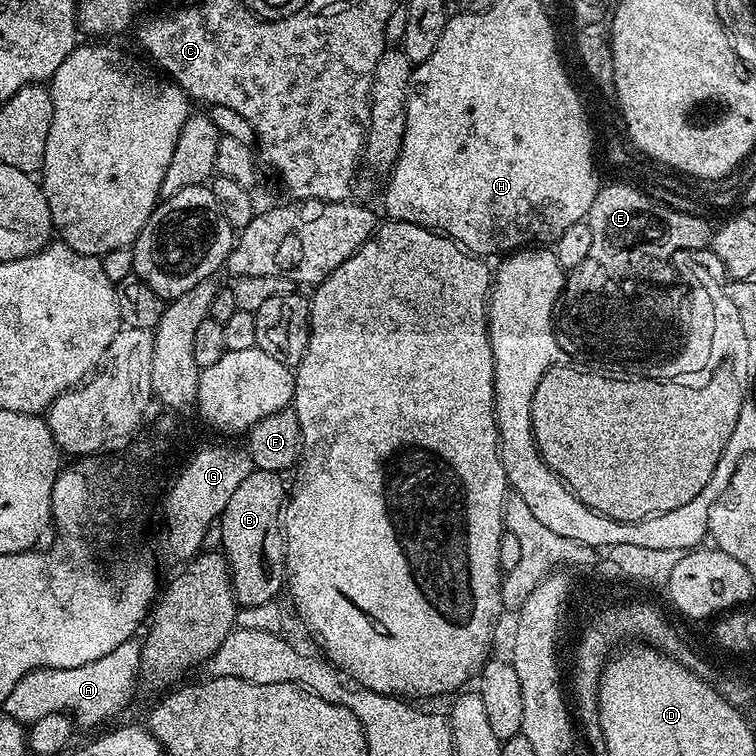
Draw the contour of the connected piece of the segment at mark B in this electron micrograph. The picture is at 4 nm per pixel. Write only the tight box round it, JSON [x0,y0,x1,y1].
[218,470,286,605]

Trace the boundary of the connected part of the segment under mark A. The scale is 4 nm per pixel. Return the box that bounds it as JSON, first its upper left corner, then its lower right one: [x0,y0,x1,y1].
[3,639,140,728]

